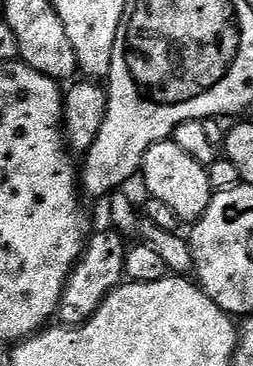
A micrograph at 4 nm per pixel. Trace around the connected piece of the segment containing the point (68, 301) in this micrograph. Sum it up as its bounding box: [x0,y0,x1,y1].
[57,230,128,328]

